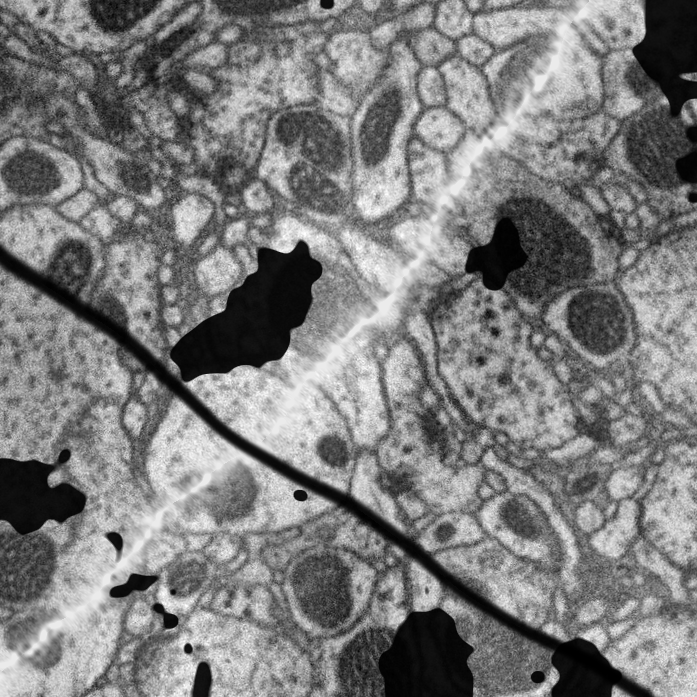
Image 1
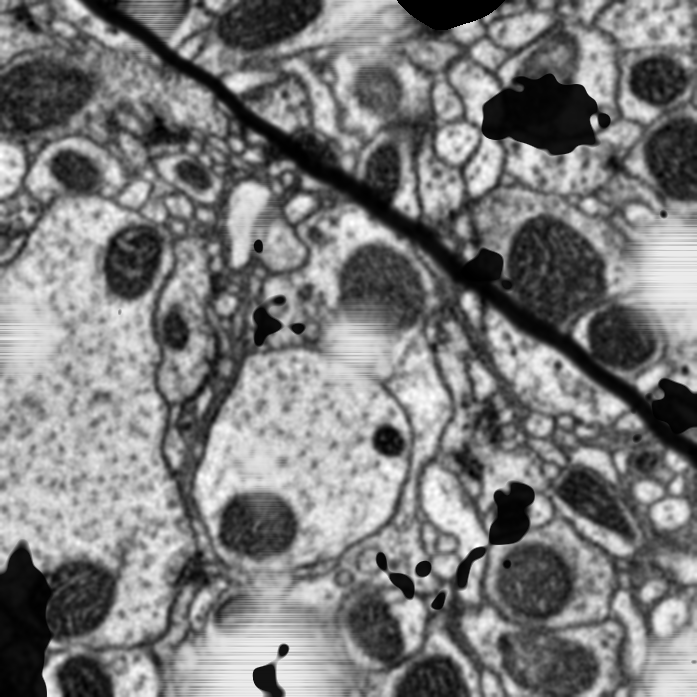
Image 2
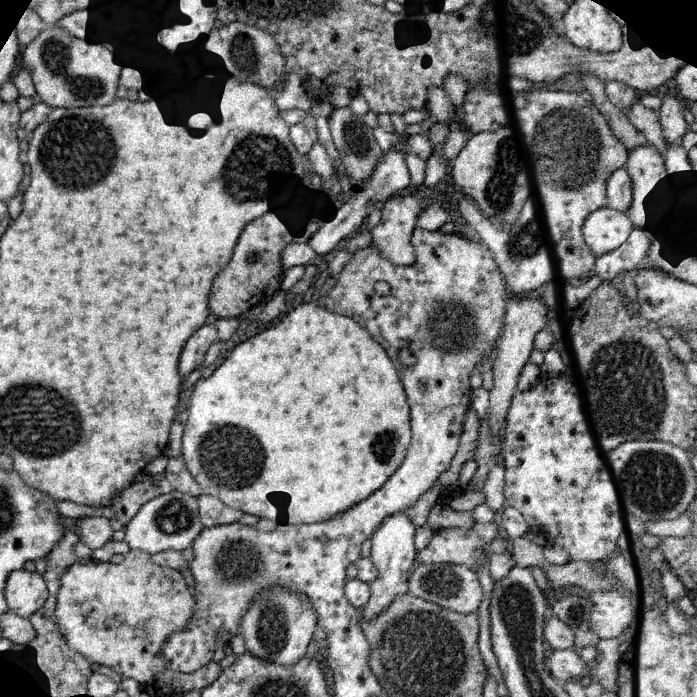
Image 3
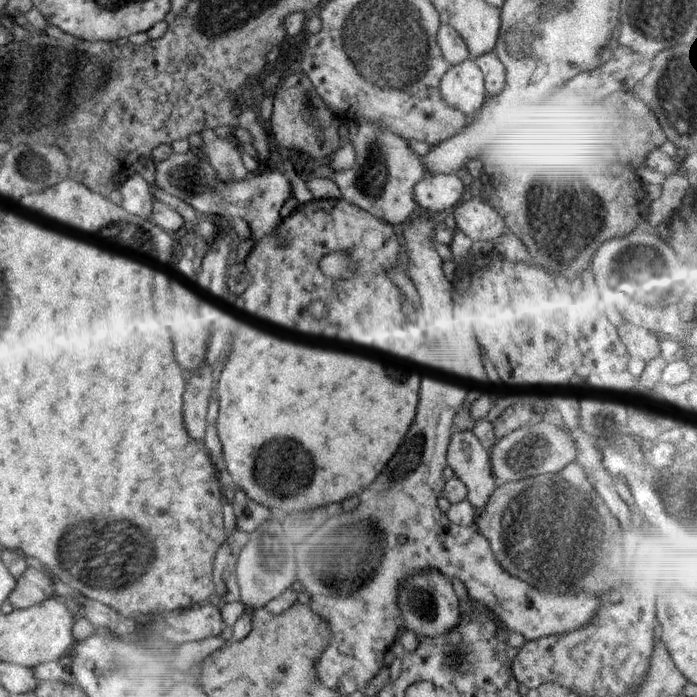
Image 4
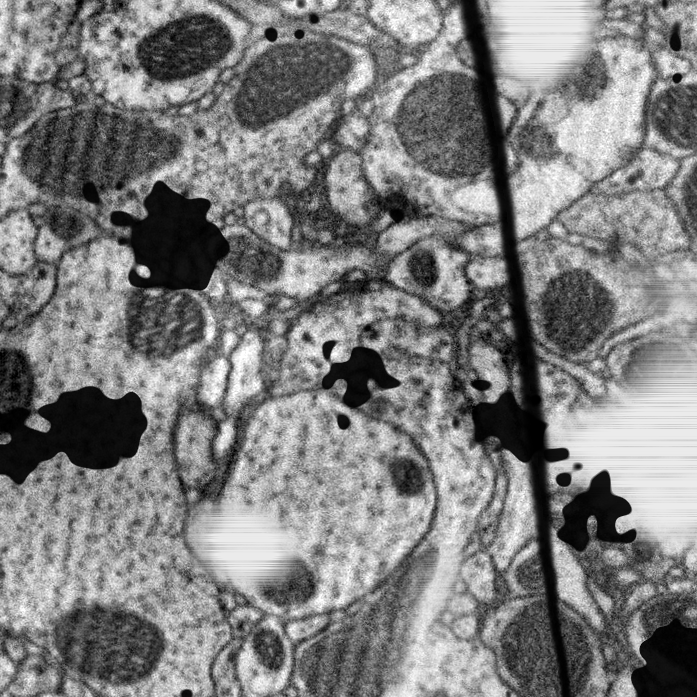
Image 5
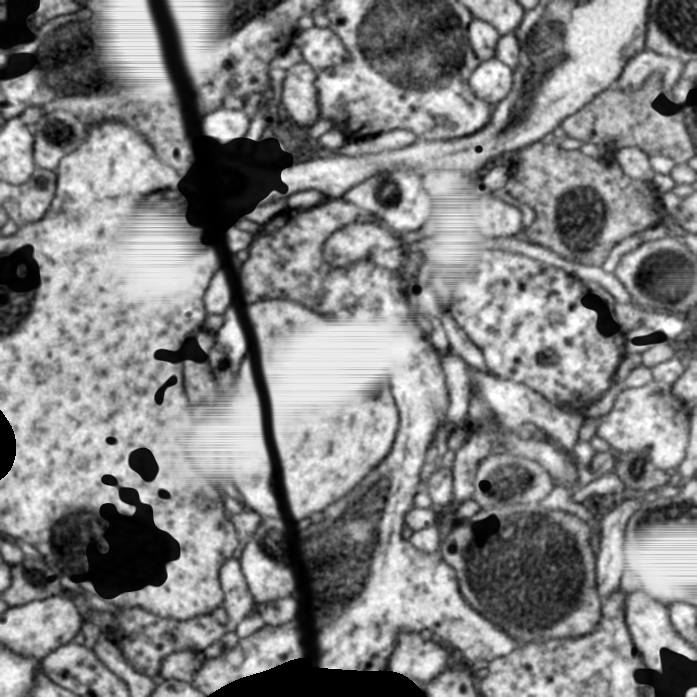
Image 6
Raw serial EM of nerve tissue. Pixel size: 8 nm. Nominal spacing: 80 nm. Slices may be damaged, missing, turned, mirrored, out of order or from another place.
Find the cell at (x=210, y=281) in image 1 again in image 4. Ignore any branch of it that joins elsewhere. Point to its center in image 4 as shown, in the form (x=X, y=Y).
(x=258, y=199)

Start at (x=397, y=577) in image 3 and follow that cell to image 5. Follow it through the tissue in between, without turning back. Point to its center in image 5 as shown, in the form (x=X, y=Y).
(x=482, y=581)

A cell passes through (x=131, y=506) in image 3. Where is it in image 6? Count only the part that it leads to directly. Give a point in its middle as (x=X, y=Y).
(x=237, y=603)

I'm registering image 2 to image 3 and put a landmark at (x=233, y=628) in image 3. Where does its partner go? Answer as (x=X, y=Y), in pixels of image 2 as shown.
(x=350, y=668)

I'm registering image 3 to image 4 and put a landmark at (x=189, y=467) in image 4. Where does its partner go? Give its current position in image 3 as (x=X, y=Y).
(x=152, y=398)

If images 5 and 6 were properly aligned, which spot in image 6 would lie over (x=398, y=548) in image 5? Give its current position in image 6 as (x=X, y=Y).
(x=365, y=461)

